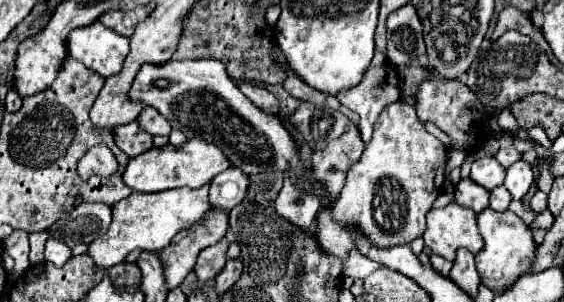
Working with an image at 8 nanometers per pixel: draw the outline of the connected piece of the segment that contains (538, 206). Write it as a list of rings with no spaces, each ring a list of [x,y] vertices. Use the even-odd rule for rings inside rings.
[[[537,190],[535,196],[531,198],[531,208],[533,208],[535,214],[541,214],[543,210],[547,210],[547,194],[541,192],[541,190]]]

